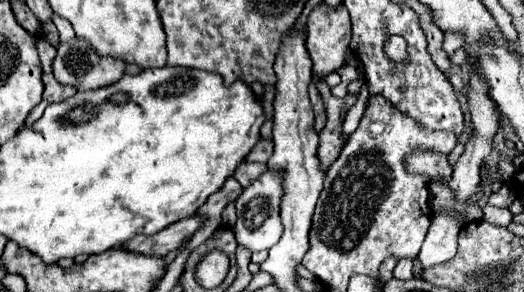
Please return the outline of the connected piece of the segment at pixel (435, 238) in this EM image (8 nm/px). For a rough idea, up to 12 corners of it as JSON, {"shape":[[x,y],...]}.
{"shape":[[450,208],[432,214],[418,254],[422,268],[456,256],[460,224]]}

